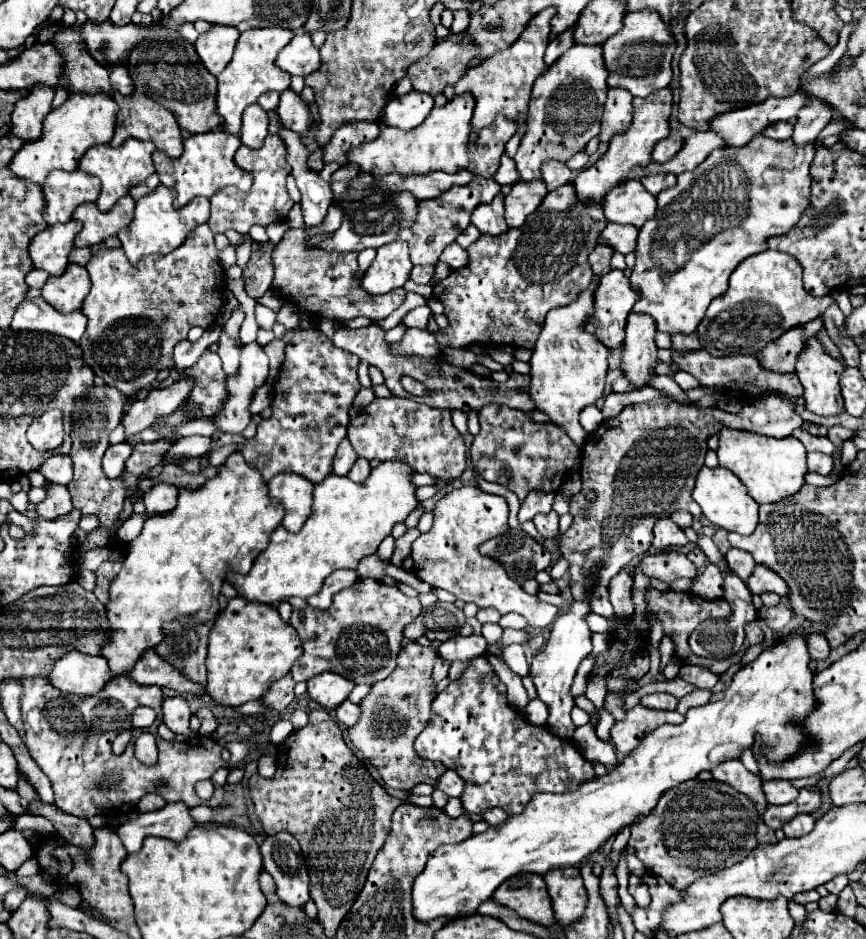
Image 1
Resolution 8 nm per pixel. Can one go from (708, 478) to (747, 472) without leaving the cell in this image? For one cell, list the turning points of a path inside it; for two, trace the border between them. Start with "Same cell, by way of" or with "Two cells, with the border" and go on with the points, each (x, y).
Two cells, with the border (718, 466), (734, 473), (734, 476), (737, 476), (738, 480), (745, 484), (749, 495), (760, 506)

